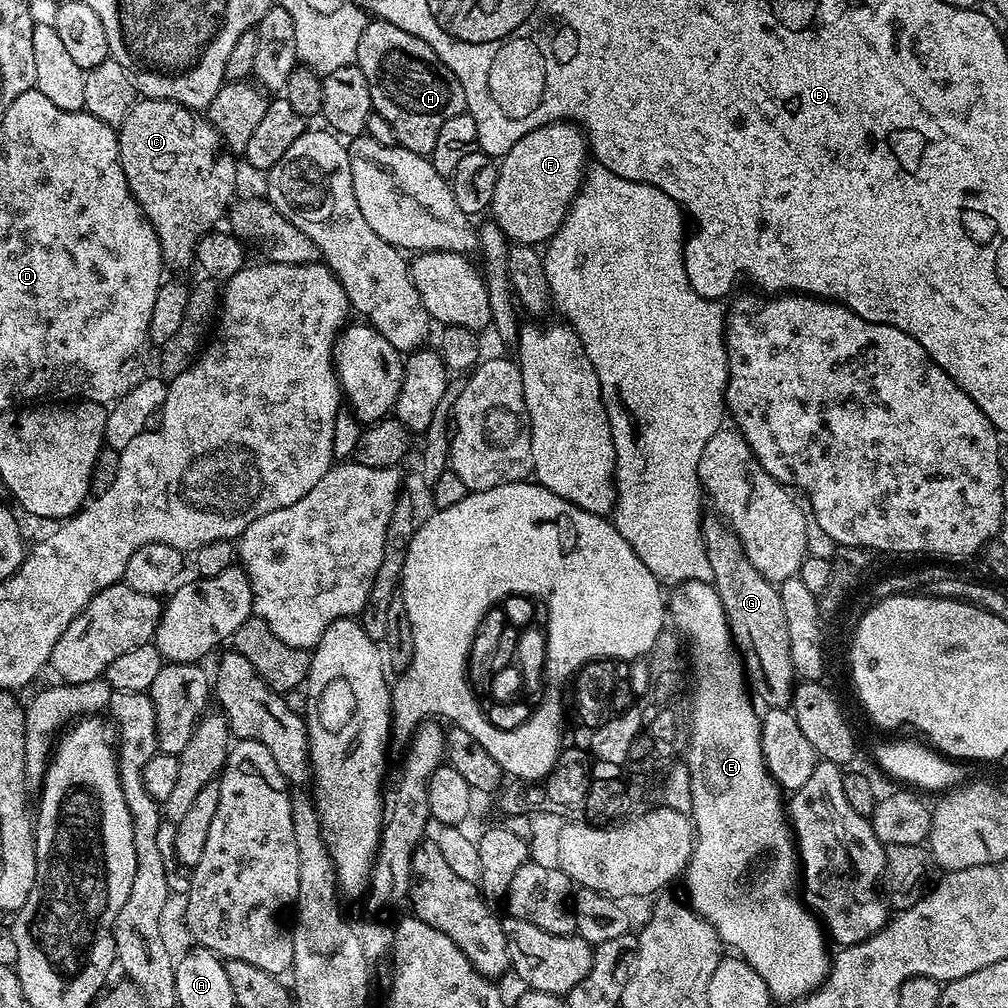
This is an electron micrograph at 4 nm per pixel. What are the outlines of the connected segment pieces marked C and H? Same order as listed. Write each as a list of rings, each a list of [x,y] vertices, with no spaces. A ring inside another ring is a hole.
[[[147,98],[137,99],[132,105],[130,114],[126,114],[126,118],[120,123],[118,129],[118,139],[120,142],[120,161],[122,162],[122,170],[126,174],[126,182],[130,186],[130,190],[134,194],[134,198],[140,204],[140,208],[144,211],[144,216],[150,223],[152,228],[158,234],[158,242],[160,248],[164,251],[164,262],[169,269],[172,268],[188,268],[193,267],[196,258],[196,247],[202,237],[207,232],[213,231],[217,227],[219,220],[225,219],[226,213],[229,211],[230,205],[233,203],[236,192],[236,160],[237,157],[233,153],[222,147],[220,135],[214,130],[214,126],[203,115],[197,114],[193,109],[188,108],[185,104],[176,104],[172,100],[150,100]]]
[[[369,19],[366,30],[362,30],[362,39],[358,41],[358,54],[356,55],[357,66],[362,70],[362,74],[366,74],[366,86],[370,90],[370,98],[374,111],[382,114],[382,118],[386,118],[386,122],[390,122],[390,126],[394,126],[394,134],[396,135],[396,144],[399,147],[410,150],[419,156],[431,157],[434,150],[434,142],[438,142],[438,130],[442,130],[442,126],[450,118],[454,118],[458,114],[466,111],[466,94],[462,82],[458,82],[458,78],[454,78],[454,74],[450,70],[450,66],[446,66],[442,62],[442,58],[438,58],[438,54],[434,54],[434,50],[426,42],[422,42],[422,38],[414,38],[414,34],[406,34],[406,30],[398,30],[398,26],[394,26],[385,20]]]

